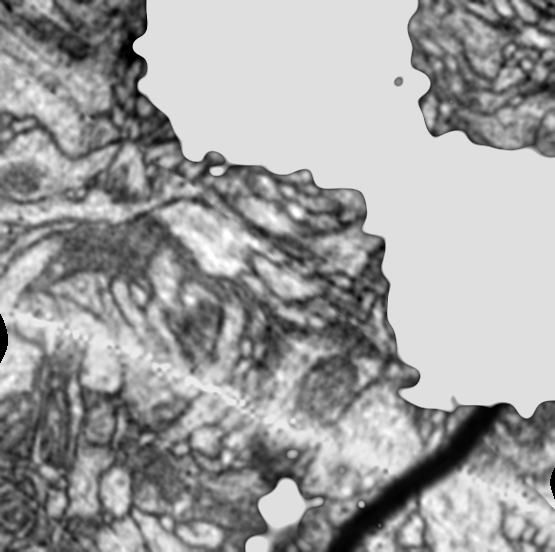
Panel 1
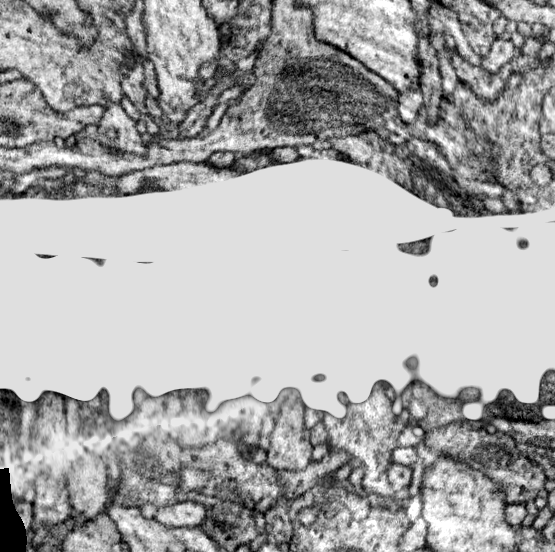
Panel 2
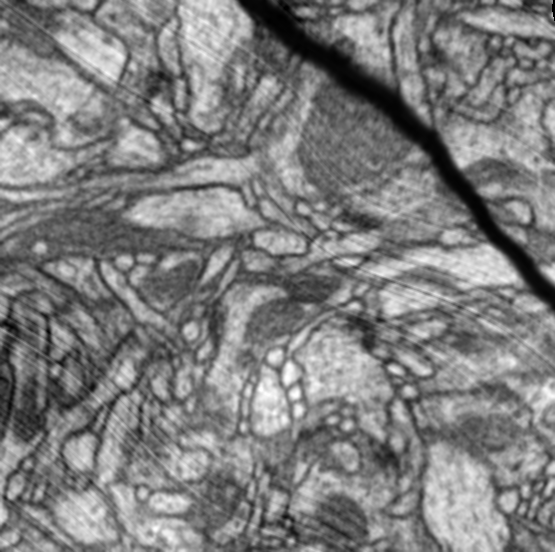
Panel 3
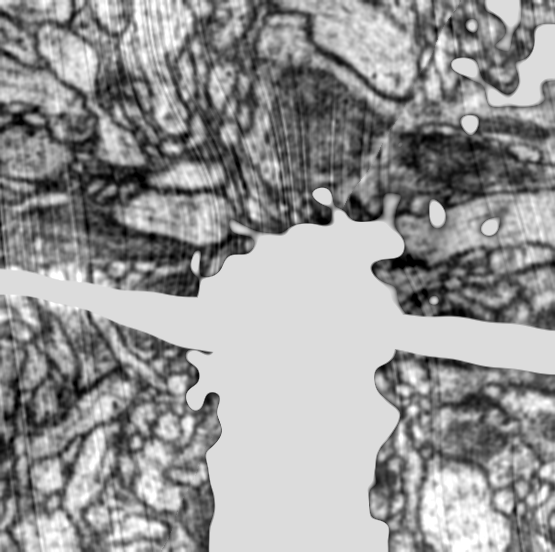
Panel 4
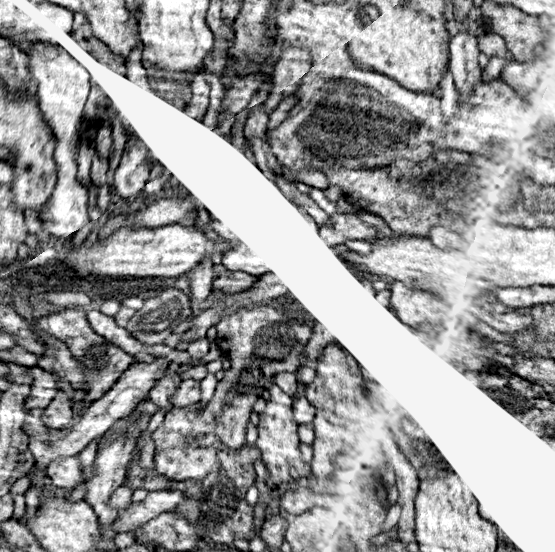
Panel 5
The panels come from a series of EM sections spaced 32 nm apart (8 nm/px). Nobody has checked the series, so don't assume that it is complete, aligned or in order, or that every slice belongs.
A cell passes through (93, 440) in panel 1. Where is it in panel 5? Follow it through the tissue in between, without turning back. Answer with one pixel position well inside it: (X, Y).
(57, 415)

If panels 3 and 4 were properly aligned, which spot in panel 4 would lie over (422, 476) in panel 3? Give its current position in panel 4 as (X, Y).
(418, 489)

